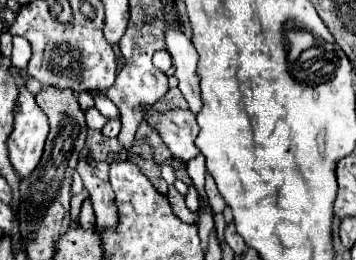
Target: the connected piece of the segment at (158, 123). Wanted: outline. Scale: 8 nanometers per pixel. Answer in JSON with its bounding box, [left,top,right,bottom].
[144,106,196,160]

